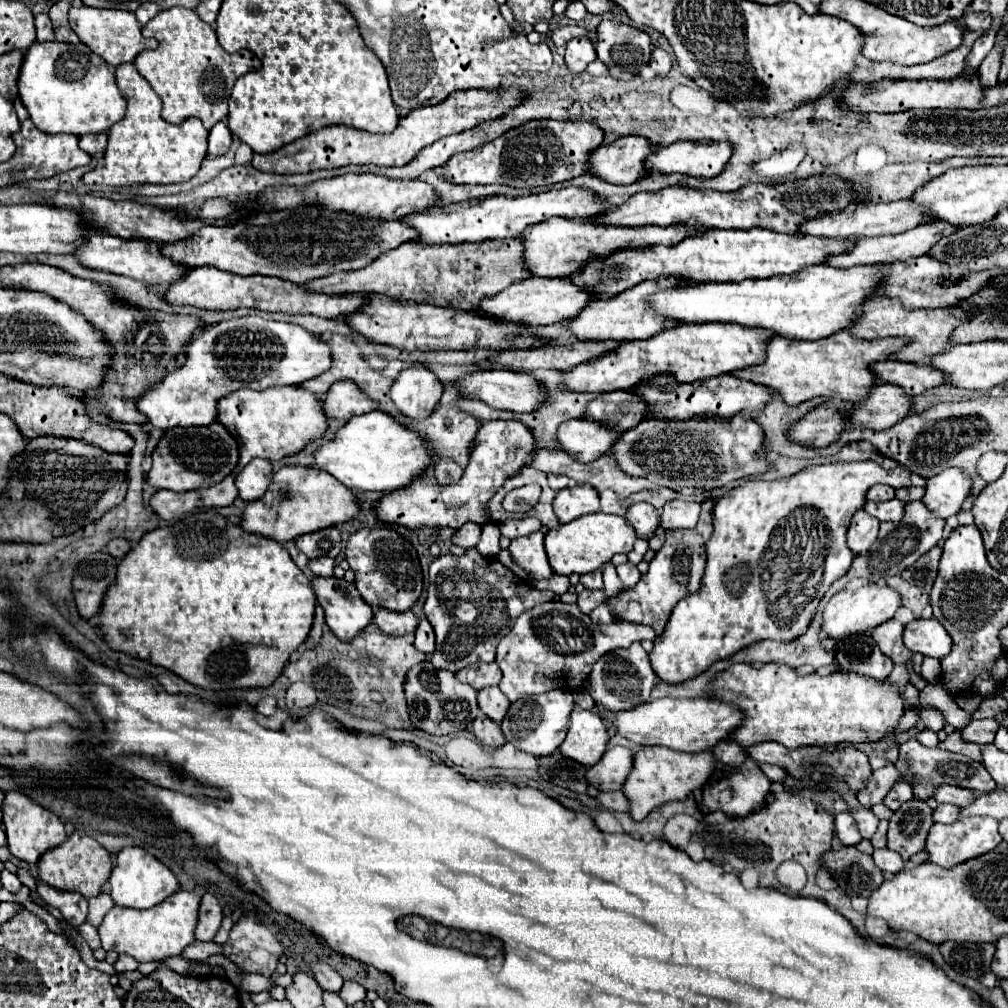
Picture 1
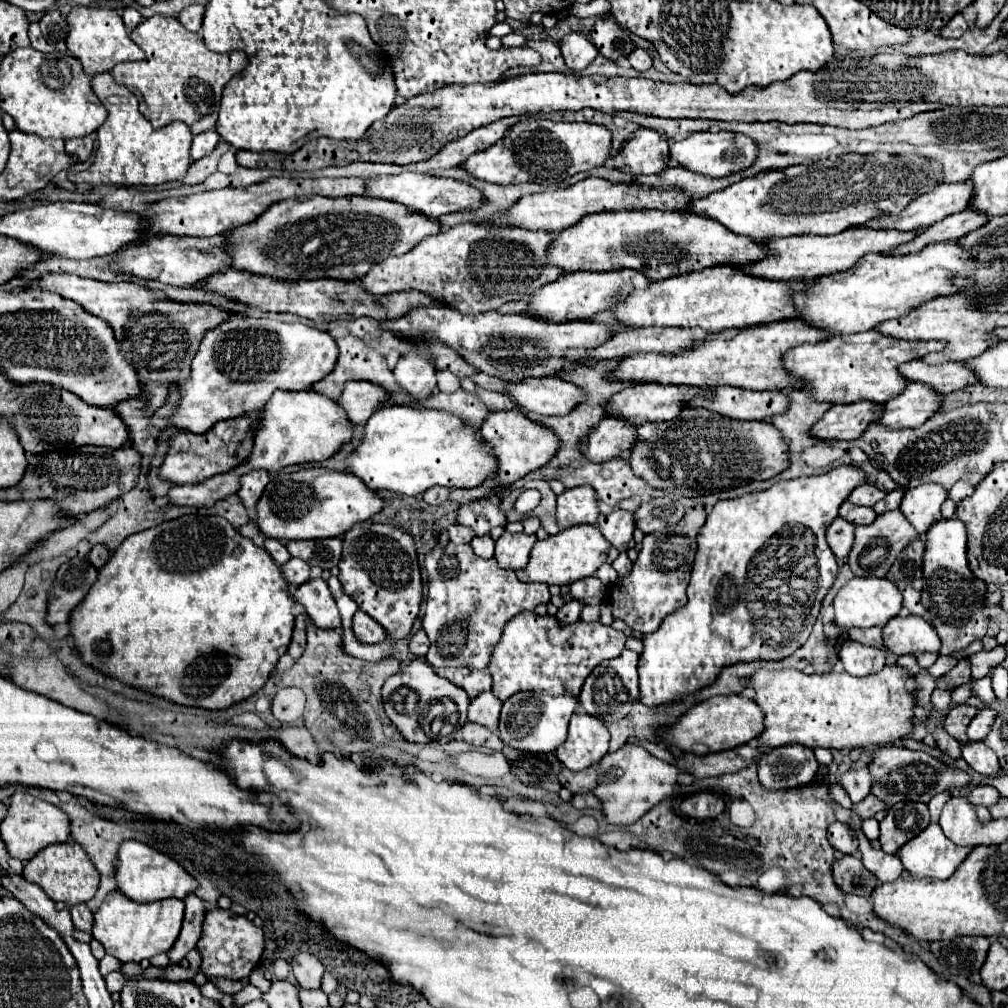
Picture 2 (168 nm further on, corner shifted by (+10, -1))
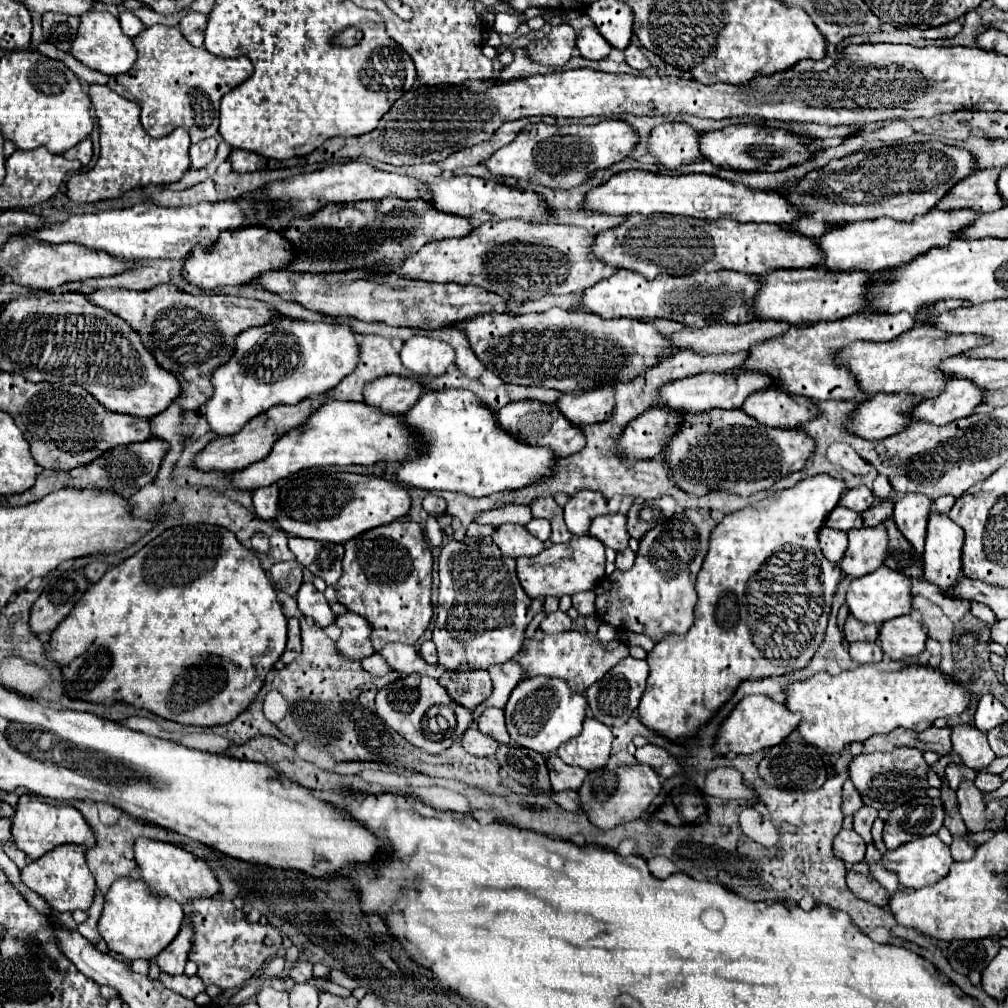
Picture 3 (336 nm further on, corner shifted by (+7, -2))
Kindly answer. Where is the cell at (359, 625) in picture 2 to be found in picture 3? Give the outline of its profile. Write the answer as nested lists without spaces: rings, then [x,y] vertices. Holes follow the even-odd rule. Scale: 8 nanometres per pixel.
[[[344,612],[336,616],[334,624],[342,630],[340,638],[336,640],[336,652],[340,652],[340,656],[360,662],[362,658],[368,658],[374,654],[368,620],[362,620],[362,616],[358,614]]]

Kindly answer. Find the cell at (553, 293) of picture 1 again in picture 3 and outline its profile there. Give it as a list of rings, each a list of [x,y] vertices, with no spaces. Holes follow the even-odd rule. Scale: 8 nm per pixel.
[[[618,270],[608,280],[602,280],[576,296],[582,300],[578,306],[580,310],[596,312],[604,318],[666,318],[690,328],[704,328],[704,324],[718,322],[752,322],[752,316],[748,316],[748,306],[744,304],[744,296],[752,296],[752,292],[756,292],[756,278],[732,270],[710,274],[694,272],[688,276],[660,274],[654,280],[646,280],[642,274],[632,270]]]

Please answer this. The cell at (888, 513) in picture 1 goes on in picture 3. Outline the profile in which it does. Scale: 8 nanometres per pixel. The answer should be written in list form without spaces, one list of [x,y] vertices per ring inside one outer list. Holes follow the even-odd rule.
[[[836,506],[836,508],[830,512],[830,516],[828,516],[828,520],[826,520],[826,526],[848,532],[848,530],[860,528],[860,526],[862,526],[862,518],[860,518],[860,514],[852,512],[852,510],[848,510],[848,508]]]

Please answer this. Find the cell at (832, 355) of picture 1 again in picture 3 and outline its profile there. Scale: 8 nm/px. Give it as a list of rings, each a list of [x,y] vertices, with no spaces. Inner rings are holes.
[[[914,326],[890,342],[860,342],[860,340],[852,342],[848,348],[844,348],[838,354],[836,362],[844,364],[856,376],[860,388],[870,396],[878,392],[894,394],[908,390],[924,398],[932,398],[932,396],[940,396],[940,392],[944,392],[944,382],[952,380],[952,376],[944,376],[944,372],[938,370],[938,364],[950,356],[964,354],[988,342],[990,338],[986,336],[948,334],[948,332],[940,332],[938,328]]]

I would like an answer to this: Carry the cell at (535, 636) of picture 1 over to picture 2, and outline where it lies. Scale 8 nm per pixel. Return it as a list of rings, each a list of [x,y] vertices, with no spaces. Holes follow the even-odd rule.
[[[523,611],[515,615],[501,635],[501,641],[493,649],[489,661],[489,673],[493,675],[491,691],[499,701],[507,701],[519,691],[537,691],[549,695],[573,695],[579,697],[583,681],[587,675],[605,659],[621,655],[625,641],[629,637],[641,639],[639,633],[625,635],[603,623],[561,623],[553,615],[537,615],[533,611]]]

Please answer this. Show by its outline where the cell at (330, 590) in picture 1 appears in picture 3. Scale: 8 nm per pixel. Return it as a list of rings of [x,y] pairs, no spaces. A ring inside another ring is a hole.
[[[304,582],[304,584],[300,586],[300,590],[298,590],[298,594],[296,594],[296,600],[298,600],[300,612],[302,612],[304,616],[314,618],[314,622],[320,624],[322,628],[324,628],[324,626],[330,626],[330,624],[334,622],[336,616],[332,614],[330,606],[328,606],[328,602],[326,602],[326,598],[324,598],[324,594],[318,592],[312,582]]]

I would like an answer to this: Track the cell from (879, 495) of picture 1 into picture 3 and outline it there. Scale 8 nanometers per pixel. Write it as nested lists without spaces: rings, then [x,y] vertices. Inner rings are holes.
[[[856,486],[852,490],[846,490],[838,504],[848,508],[848,510],[854,510],[854,512],[862,514],[864,510],[868,510],[874,504],[874,496],[866,486]]]

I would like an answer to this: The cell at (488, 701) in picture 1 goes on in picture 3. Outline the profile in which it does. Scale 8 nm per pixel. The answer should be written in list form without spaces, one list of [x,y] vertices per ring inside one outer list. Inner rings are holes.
[[[486,708],[484,714],[480,716],[480,724],[478,724],[482,734],[492,736],[496,742],[500,744],[508,744],[508,732],[506,732],[506,724],[504,724],[504,710],[502,708]]]

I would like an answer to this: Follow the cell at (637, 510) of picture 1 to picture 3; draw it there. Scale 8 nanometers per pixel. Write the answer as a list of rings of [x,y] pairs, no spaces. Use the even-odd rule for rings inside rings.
[[[622,514],[598,516],[592,522],[588,534],[616,552],[622,552],[624,548],[628,548],[628,540],[630,540],[630,536],[626,532],[626,516],[622,516]]]

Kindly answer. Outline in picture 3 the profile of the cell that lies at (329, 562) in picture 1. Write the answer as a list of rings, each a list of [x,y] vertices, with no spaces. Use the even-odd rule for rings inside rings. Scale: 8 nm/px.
[[[278,562],[270,568],[270,574],[282,592],[286,592],[288,596],[296,596],[302,584],[302,568],[298,562]]]

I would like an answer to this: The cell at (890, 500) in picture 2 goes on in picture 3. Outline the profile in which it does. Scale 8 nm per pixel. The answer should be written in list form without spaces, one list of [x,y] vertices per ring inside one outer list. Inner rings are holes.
[[[878,502],[874,504],[872,508],[864,510],[860,516],[864,520],[864,526],[876,526],[880,522],[886,520],[886,516],[892,514],[892,508],[894,508],[894,502]]]

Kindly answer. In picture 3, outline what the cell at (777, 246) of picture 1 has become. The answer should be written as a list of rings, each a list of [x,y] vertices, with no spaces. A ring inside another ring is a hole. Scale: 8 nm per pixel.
[[[934,208],[928,216],[920,216],[920,220],[900,222],[888,218],[876,218],[856,224],[846,224],[838,230],[828,230],[822,238],[818,238],[818,246],[824,252],[824,266],[832,272],[880,272],[888,268],[898,268],[898,264],[906,264],[916,256],[928,252],[928,248],[946,248],[950,240],[956,238],[960,228],[968,228],[972,220],[976,220],[980,212],[972,212],[970,208],[962,208],[960,212],[944,212]]]

